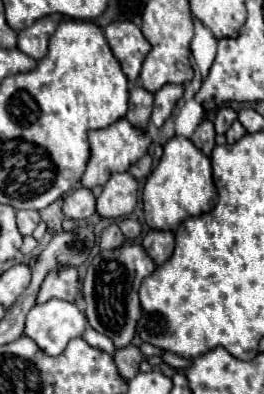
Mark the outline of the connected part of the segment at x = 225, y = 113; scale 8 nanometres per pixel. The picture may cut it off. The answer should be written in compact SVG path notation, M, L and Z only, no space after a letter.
M229 107L219 109L217 117L215 117L215 131L217 131L217 135L223 135L231 127L231 123L235 119L237 119L237 113L233 109L229 109Z

